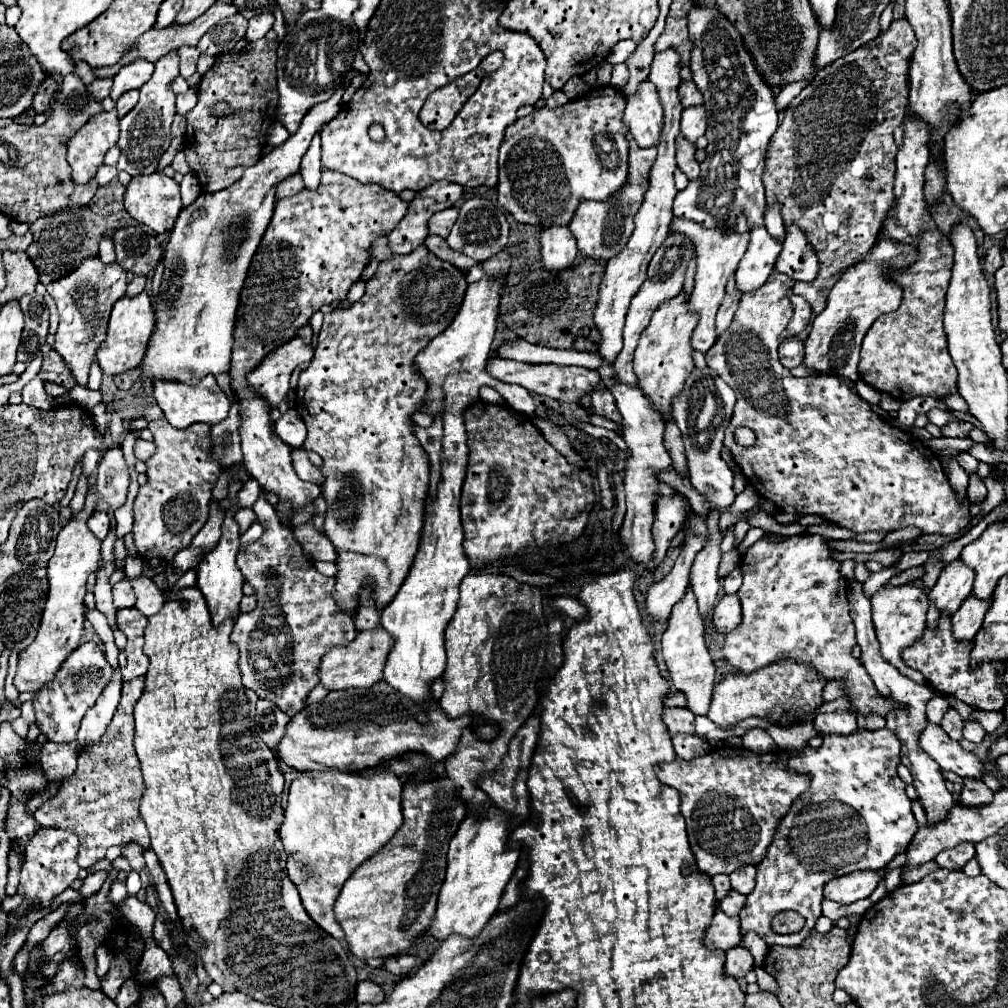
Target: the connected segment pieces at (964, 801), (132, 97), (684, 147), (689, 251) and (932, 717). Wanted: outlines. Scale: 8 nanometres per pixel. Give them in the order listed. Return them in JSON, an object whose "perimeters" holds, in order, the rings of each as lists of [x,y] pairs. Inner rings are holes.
{"perimeters":[[[[965,780],[963,782],[963,790],[959,794],[959,804],[967,806],[967,808],[975,808],[975,806],[985,806],[993,802],[993,792],[987,788],[985,782],[981,780]]],[[[131,90],[129,94],[123,94],[119,100],[117,100],[117,112],[119,112],[119,118],[123,118],[127,112],[131,112],[135,108],[139,100],[139,90]]],[[[681,134],[675,138],[675,146],[677,146],[677,166],[685,172],[687,178],[697,178],[699,174],[699,162],[695,160],[695,144],[685,140]]],[[[669,234],[667,240],[659,246],[659,250],[655,252],[651,264],[649,264],[649,276],[645,280],[645,284],[641,286],[639,294],[633,298],[629,314],[627,314],[627,322],[625,322],[625,334],[623,334],[623,350],[615,360],[615,372],[617,372],[617,380],[635,386],[637,384],[637,376],[633,372],[633,352],[637,348],[639,336],[643,334],[643,330],[649,326],[653,312],[657,310],[657,306],[673,296],[677,296],[683,288],[683,280],[685,280],[685,270],[689,266],[689,260],[695,256],[695,244],[681,234]],[[691,244],[691,246],[687,246]]],[[[933,698],[933,700],[927,704],[927,718],[929,718],[929,722],[933,722],[933,724],[939,726],[943,714],[945,714],[949,708],[951,708],[951,706],[949,706],[947,698]]]]}

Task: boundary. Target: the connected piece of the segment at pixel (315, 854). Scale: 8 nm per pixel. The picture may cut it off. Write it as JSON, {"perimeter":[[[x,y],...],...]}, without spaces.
{"perimeter":[[[393,772],[363,778],[357,774],[299,774],[289,788],[289,804],[281,826],[281,842],[287,852],[289,880],[297,886],[307,914],[327,934],[343,940],[333,904],[347,878],[375,856],[403,826],[403,784]]]}

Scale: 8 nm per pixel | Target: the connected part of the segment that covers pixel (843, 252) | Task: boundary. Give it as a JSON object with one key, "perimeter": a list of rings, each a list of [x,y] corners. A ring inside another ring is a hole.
{"perimeter":[[[901,18],[897,22],[891,22],[891,26],[873,42],[867,42],[865,46],[857,48],[855,52],[847,54],[845,58],[839,58],[837,62],[833,62],[831,66],[827,66],[825,70],[821,70],[813,82],[797,96],[791,100],[789,108],[785,110],[785,118],[781,122],[781,126],[777,128],[777,132],[773,134],[771,142],[769,142],[769,150],[767,150],[767,160],[765,160],[765,174],[763,174],[763,184],[765,184],[765,194],[767,194],[767,206],[773,206],[775,202],[781,204],[781,212],[783,212],[783,222],[787,226],[791,224],[797,224],[801,226],[801,230],[805,230],[805,234],[809,234],[809,242],[815,246],[817,250],[817,258],[819,258],[819,276],[813,280],[813,282],[795,282],[795,294],[803,296],[815,314],[819,314],[823,308],[825,308],[825,302],[827,302],[827,294],[829,290],[833,288],[833,284],[841,278],[841,274],[861,262],[861,258],[873,248],[873,244],[877,242],[877,234],[881,230],[881,224],[883,224],[883,216],[887,214],[887,210],[893,206],[893,182],[895,182],[895,156],[897,156],[897,144],[893,140],[893,132],[897,126],[903,124],[905,120],[905,108],[907,108],[907,102],[909,102],[909,80],[907,80],[907,74],[909,74],[909,60],[913,56],[913,50],[915,50],[915,44],[917,44],[917,38],[913,34],[913,30],[909,30],[909,22],[907,18]]]}

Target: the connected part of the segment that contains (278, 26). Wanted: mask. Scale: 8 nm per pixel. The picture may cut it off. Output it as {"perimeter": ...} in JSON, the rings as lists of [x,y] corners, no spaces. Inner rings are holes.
{"perimeter":[[[276,7],[275,10],[273,11],[273,15],[275,17],[275,22],[273,24],[272,29],[277,33],[277,40],[281,41],[285,37],[286,34],[286,29],[284,26],[285,21],[284,21],[284,16],[282,15],[282,11],[280,8]]]}

